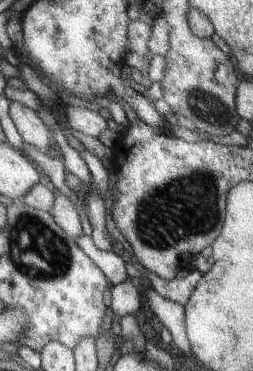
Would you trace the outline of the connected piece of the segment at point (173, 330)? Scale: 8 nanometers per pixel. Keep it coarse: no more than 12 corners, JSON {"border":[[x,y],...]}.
{"border":[[154,289],[143,293],[151,311],[184,355],[192,350],[185,306]]}

